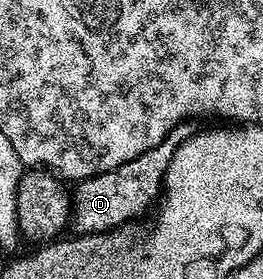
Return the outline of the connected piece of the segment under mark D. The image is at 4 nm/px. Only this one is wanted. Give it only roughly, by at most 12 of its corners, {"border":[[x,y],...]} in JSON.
{"border":[[179,123],[154,149],[79,180],[71,226],[81,235],[143,220],[170,157],[194,134]]}

